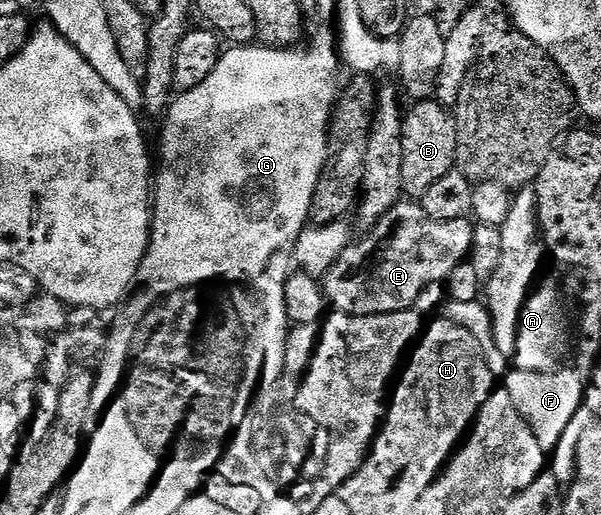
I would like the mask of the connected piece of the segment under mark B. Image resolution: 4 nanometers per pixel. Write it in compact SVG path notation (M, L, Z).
M434 99L416 101L411 108L406 111L402 124L401 180L404 195L419 200L438 178L454 169L457 130L454 115Z

